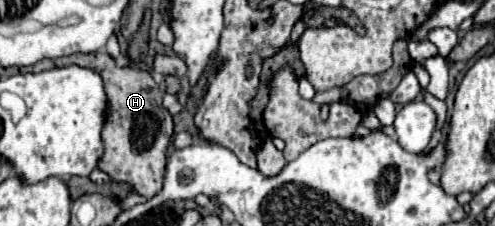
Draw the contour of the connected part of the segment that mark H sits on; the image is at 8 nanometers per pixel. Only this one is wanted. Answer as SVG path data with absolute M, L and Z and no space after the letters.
M73 53L67 57L57 57L57 59L43 59L31 67L21 67L17 71L21 73L37 73L53 67L65 67L65 65L81 65L81 67L91 67L103 77L107 99L109 99L109 109L107 109L107 119L103 125L103 143L105 143L105 153L103 159L99 161L99 169L103 169L107 175L111 175L113 181L117 183L127 183L133 193L149 199L159 191L163 185L163 171L165 171L165 159L167 159L167 147L173 137L173 119L167 109L161 105L161 93L159 87L155 85L153 77L149 71L137 69L137 67L117 67L115 59L105 53Z

